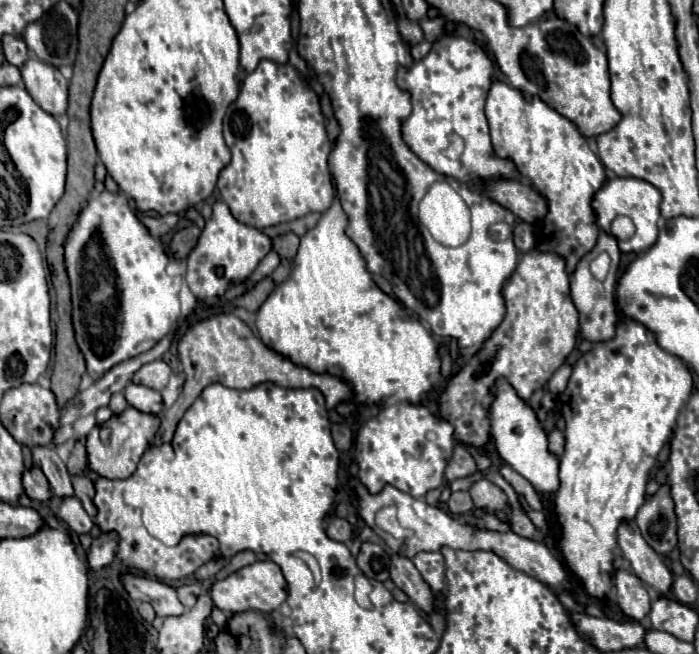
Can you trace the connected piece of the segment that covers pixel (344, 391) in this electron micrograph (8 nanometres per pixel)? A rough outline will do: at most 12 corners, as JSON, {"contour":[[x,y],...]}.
{"contour":[[232,313],[190,327],[178,343],[186,383],[154,445],[212,383],[316,387],[328,409],[354,391],[264,345]]}

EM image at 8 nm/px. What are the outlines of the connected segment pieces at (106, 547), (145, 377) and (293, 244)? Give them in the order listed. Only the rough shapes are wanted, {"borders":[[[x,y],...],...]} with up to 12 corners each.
{"borders":[[[116,533],[94,537],[88,565],[106,567],[114,561]],[[162,359],[142,365],[132,381],[162,391],[172,375]],[[294,233],[274,239],[274,251],[294,259],[300,239]]]}

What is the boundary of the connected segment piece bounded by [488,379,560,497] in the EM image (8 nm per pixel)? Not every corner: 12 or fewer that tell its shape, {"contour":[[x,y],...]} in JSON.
{"contour":[[506,379],[488,419],[496,451],[538,493],[560,489],[560,459],[532,405]]}

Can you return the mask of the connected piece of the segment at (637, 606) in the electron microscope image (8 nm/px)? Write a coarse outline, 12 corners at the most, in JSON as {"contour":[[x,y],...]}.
{"contour":[[632,571],[614,577],[622,613],[642,621],[650,611],[648,587]]}

